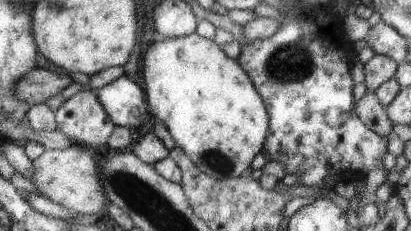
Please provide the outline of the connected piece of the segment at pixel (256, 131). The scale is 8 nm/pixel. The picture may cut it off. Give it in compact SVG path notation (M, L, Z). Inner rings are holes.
M194 32L186 37L152 43L144 57L143 78L152 115L166 125L175 147L187 152L196 167L206 175L217 180L238 177L262 150L270 133L270 113L266 102L254 89L254 84L240 67L239 61L230 59L214 40L208 41L208 37Z

